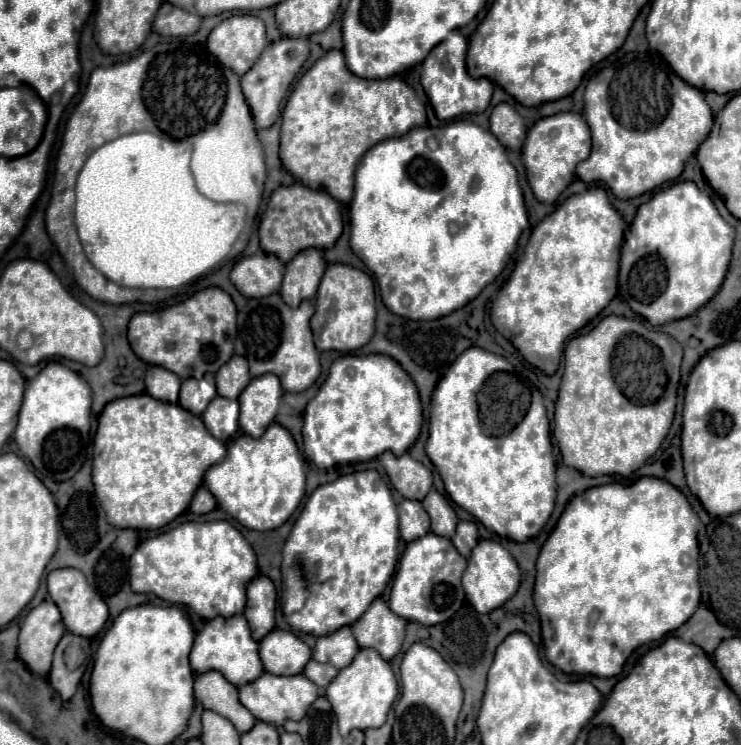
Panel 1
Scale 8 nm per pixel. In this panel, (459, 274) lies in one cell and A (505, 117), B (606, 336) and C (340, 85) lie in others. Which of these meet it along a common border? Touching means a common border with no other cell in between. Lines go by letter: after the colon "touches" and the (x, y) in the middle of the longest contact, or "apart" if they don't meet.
A: touches (498, 140)
B: apart
C: touches (370, 149)

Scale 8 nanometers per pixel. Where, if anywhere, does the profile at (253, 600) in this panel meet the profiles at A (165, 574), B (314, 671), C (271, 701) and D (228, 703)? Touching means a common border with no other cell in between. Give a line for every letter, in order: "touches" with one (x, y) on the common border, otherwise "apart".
A: touches (245, 593)
B: apart
C: apart
D: apart

